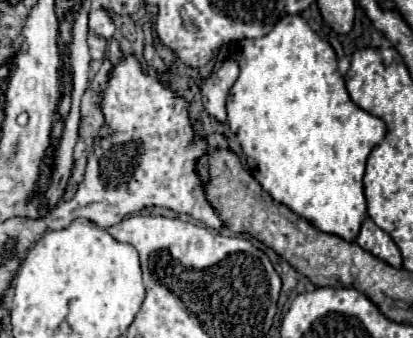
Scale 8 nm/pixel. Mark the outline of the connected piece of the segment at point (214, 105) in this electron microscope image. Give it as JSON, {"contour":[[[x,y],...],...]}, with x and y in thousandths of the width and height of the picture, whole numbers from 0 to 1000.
{"contour":[[[547,175],[542,192],[518,222],[484,240],[494,322],[533,364],[547,358],[547,287],[571,234],[576,234],[576,186],[567,175]]]}

